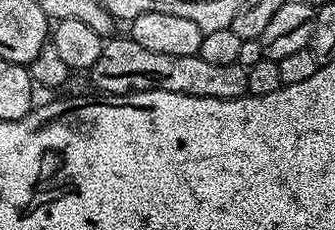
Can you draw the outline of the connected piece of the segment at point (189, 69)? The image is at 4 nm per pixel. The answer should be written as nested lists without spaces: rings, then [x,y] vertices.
[[[112,37],[105,42],[102,53],[98,53],[98,61],[90,69],[90,78],[100,93],[105,95],[130,95],[134,91],[169,91],[207,99],[240,99],[248,94],[248,69],[235,63],[234,65],[210,65],[210,61],[202,61],[199,55],[190,57],[170,57],[170,53],[154,53],[138,45],[131,37],[116,39]]]

